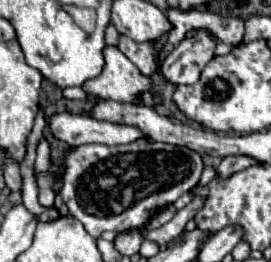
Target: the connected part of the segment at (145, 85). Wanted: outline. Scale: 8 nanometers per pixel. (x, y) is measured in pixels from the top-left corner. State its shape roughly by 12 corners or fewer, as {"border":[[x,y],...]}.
{"border":[[115,46],[101,76],[83,84],[103,100],[159,106],[151,78]]}

